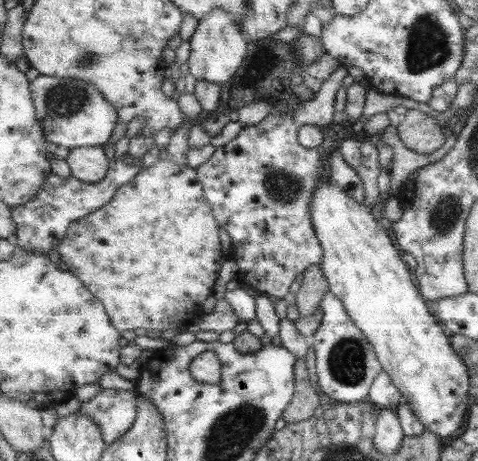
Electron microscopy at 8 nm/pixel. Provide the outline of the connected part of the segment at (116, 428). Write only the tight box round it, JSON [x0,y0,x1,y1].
[76,389,139,444]

